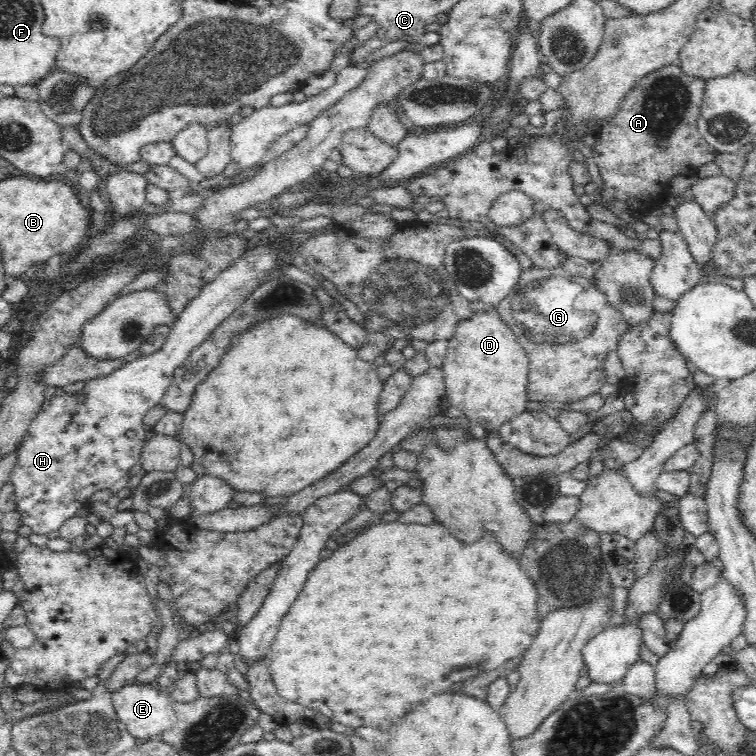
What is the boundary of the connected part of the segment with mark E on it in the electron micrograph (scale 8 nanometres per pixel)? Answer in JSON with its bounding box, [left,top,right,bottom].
[111,682,177,739]

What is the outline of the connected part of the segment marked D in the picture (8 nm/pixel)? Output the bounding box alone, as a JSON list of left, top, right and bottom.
[441,308,529,432]

